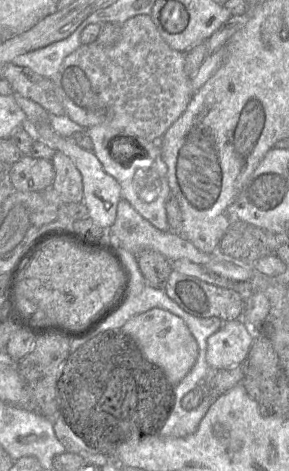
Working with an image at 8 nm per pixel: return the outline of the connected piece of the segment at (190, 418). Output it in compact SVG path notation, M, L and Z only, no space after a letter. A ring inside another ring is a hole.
M207 395L196 408L191 410L183 408L181 403L178 402L167 418L160 434L172 437L184 437L192 434L198 428L214 400L212 395Z

